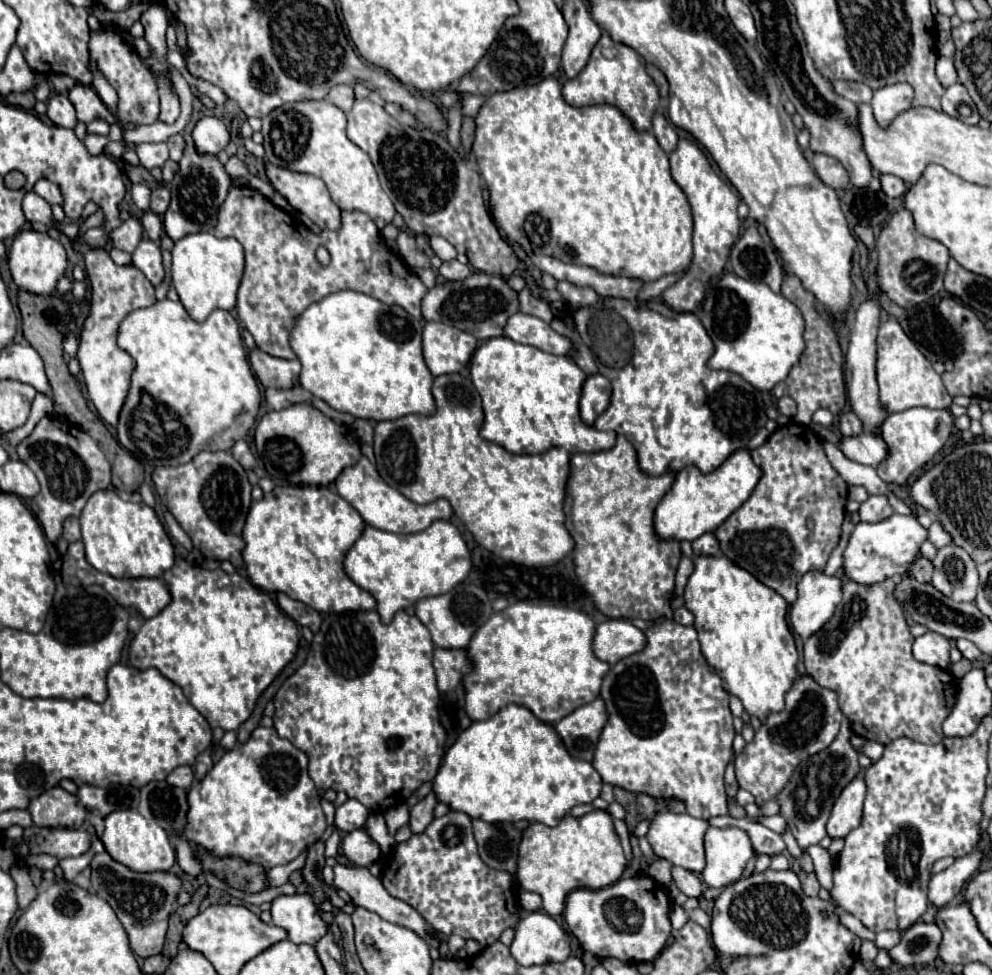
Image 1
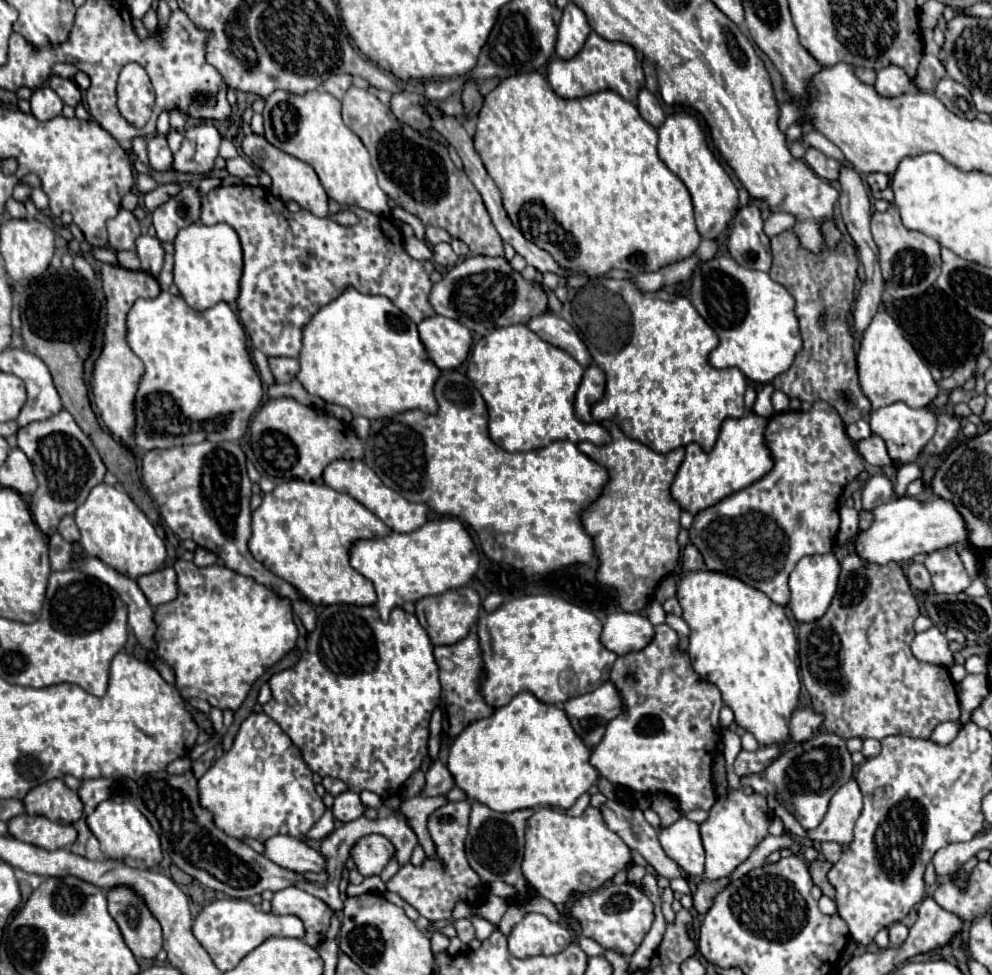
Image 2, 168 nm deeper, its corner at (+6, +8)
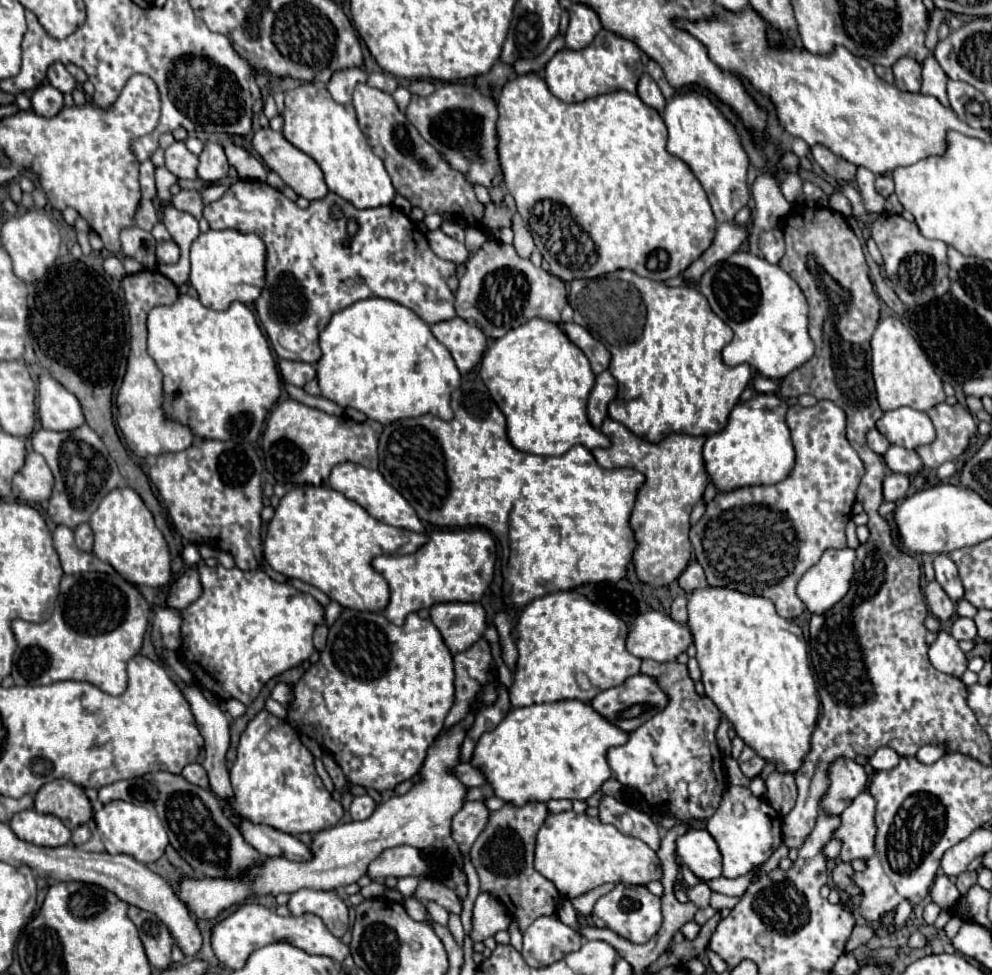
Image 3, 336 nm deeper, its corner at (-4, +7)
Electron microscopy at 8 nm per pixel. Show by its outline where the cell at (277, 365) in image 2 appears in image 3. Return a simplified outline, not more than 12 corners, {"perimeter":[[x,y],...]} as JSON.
{"perimeter":[[280,361],[282,379],[304,387],[306,377],[316,375],[314,365],[304,361]]}

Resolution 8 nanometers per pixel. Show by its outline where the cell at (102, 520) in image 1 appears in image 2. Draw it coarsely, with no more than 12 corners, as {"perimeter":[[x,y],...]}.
{"perimeter":[[90,490],[74,518],[88,556],[132,580],[166,546],[126,492]]}

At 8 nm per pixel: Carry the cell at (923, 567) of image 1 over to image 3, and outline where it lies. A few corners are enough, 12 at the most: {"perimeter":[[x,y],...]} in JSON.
{"perimeter":[[936,581],[926,585],[930,613],[948,623],[956,605]]}

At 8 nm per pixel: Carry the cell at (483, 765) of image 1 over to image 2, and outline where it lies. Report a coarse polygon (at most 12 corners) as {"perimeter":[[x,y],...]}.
{"perimeter":[[516,694],[454,738],[494,812],[568,810],[598,780],[566,712]]}

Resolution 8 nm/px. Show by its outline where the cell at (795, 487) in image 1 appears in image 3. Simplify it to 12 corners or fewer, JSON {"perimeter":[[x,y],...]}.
{"perimeter":[[832,401],[786,415],[796,465],[690,527],[710,587],[804,611],[864,463]]}

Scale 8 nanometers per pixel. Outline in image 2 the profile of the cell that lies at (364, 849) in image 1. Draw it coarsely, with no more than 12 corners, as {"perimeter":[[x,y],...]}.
{"perimeter":[[368,834],[350,856],[362,876],[380,874],[394,846]]}

